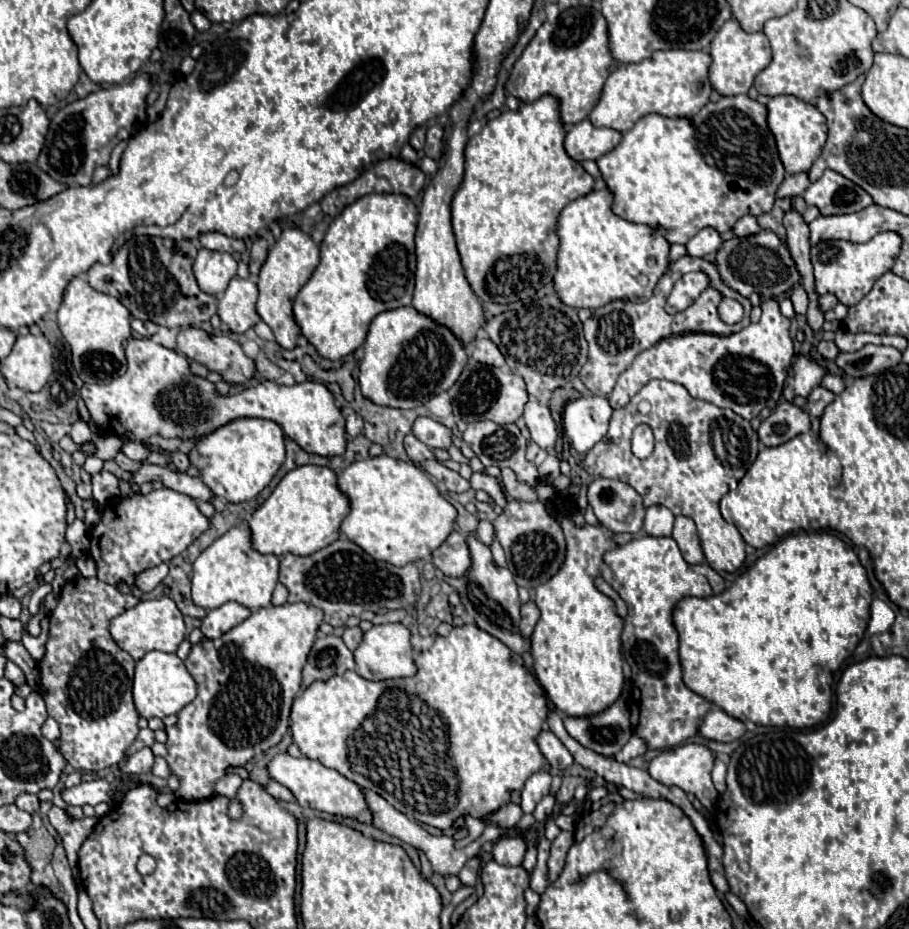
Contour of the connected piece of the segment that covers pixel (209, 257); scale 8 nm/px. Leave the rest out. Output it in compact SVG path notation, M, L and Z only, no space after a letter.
M199 249L193 262L193 272L205 293L221 297L229 281L237 275L237 261L231 257L231 253Z

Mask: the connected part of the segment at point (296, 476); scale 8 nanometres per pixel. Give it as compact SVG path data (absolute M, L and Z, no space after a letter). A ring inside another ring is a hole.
M303 465L289 471L269 499L249 519L251 543L263 555L311 555L339 537L339 525L349 513L349 499L337 487L337 475L329 467Z

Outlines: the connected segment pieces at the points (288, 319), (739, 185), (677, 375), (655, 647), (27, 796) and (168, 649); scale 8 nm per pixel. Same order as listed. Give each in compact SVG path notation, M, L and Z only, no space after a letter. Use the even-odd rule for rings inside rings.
M289 227L283 229L281 237L275 241L275 245L269 249L267 259L259 271L259 299L257 299L257 313L259 317L271 327L277 343L285 349L293 349L295 347L295 339L299 335L297 323L293 319L293 299L297 295L297 291L307 283L307 279L311 277L313 269L319 263L319 249L313 243L313 239L303 233L297 227Z
M747 95L721 97L717 103L707 103L701 113L691 119L669 119L657 113L645 115L633 129L623 133L621 143L613 151L597 159L597 167L613 195L611 209L615 215L651 229L663 229L669 243L681 245L703 227L725 233L743 215L759 217L769 213L775 203L775 191L785 177L775 139L767 127L767 109Z
M765 299L761 309L763 315L759 323L751 323L737 333L711 335L689 331L677 337L667 337L653 345L653 349L637 355L633 365L619 375L609 397L611 407L625 407L651 379L669 379L683 385L691 397L709 401L721 409L731 409L747 421L757 417L765 407L775 409L795 351L789 335L789 319L781 315L779 303L775 299Z
M643 535L639 539L633 539L625 545L619 545L603 555L603 565L601 565L601 577L619 593L619 597L627 603L629 619L625 619L623 627L623 649L625 649L625 659L631 665L631 681L633 681L633 695L637 697L637 707L639 707L639 717L633 721L635 733L647 741L649 749L669 749L675 747L691 737L697 735L697 727L701 723L701 717L709 711L711 703L697 693L689 691L683 681L681 681L681 665L679 665L679 637L673 627L671 611L675 603L683 597L711 597L717 595L725 589L725 581L719 573L715 573L709 565L689 565L675 539L673 537L651 537Z
M23 793L15 799L15 805L27 813L35 813L35 809L39 809L39 799L31 793Z
M169 597L161 599L149 599L149 601L139 601L133 609L123 611L121 615L111 619L109 627L115 643L127 651L135 661L139 661L147 651L165 651L165 653L175 653L177 645L185 637L185 623L183 615L177 609L177 605Z

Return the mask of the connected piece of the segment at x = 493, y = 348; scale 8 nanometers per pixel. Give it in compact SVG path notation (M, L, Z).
M479 337L471 343L471 357L475 361L491 365L491 367L503 367L505 365L505 357L497 349L497 345L493 345L493 341L489 341L489 337Z

